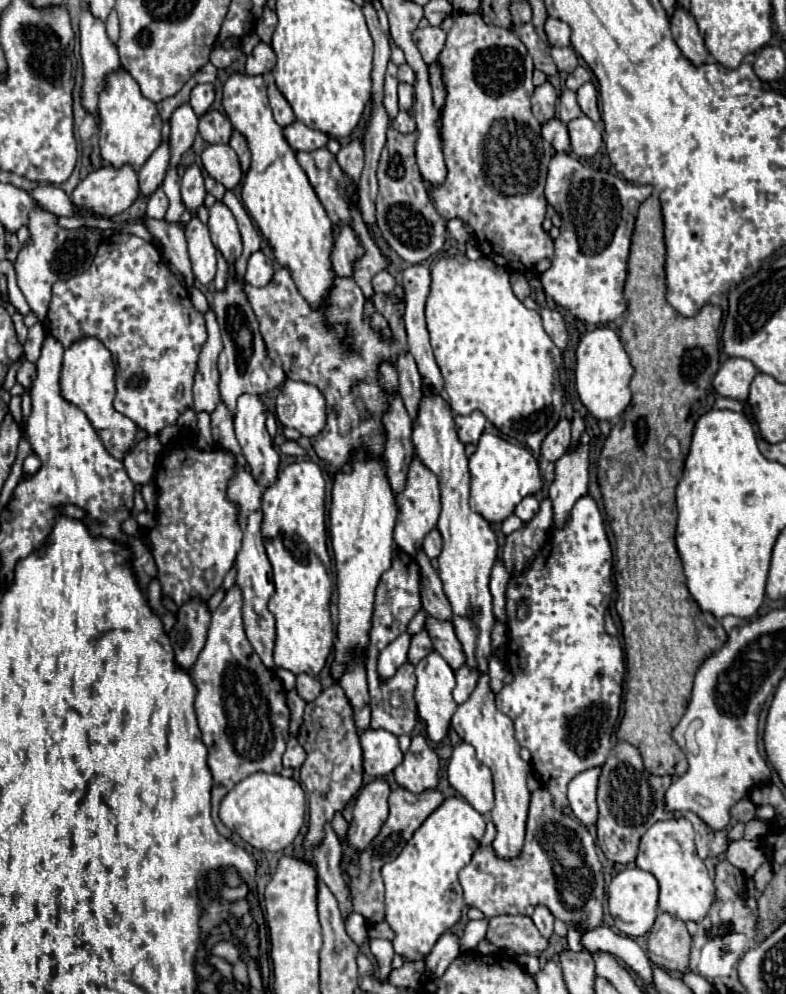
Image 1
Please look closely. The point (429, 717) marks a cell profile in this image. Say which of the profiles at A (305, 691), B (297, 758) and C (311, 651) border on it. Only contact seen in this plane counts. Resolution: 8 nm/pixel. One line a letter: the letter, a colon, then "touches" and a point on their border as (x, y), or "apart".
A: apart
B: apart
C: apart

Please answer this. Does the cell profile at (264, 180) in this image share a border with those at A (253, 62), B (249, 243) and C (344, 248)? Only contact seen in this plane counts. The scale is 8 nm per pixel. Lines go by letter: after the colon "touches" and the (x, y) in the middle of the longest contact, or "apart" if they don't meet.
A: touches (255, 75)
B: touches (250, 217)
C: touches (329, 258)

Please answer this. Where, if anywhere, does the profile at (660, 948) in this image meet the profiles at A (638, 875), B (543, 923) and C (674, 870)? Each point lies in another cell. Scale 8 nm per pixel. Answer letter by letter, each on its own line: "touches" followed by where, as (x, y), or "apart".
A: touches (653, 922)
B: apart
C: touches (672, 915)

